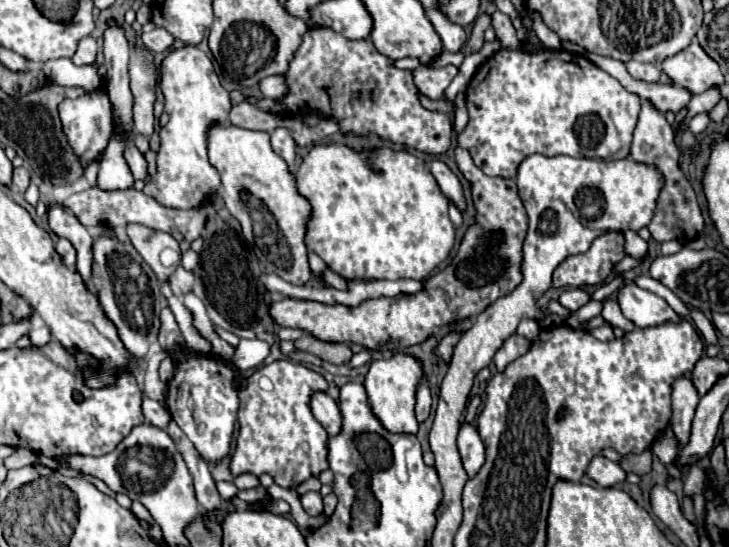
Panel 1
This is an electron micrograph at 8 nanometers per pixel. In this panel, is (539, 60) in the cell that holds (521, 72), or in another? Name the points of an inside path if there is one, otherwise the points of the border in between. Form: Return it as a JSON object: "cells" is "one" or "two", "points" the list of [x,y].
{"cells":"one","points":[[528,71]]}

